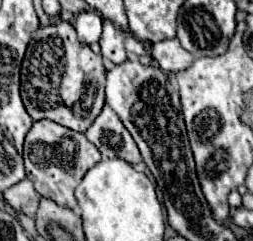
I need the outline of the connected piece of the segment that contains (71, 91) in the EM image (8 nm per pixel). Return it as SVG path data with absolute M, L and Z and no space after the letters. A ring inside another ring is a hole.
M59 22L59 24L39 28L33 34L33 38L27 46L23 64L21 64L21 100L33 120L47 118L47 120L53 120L65 128L75 130L75 132L85 132L87 126L91 126L91 122L97 118L99 110L105 104L103 86L105 86L103 58L99 54L93 54L89 46L83 46L77 40L75 28L69 22Z

